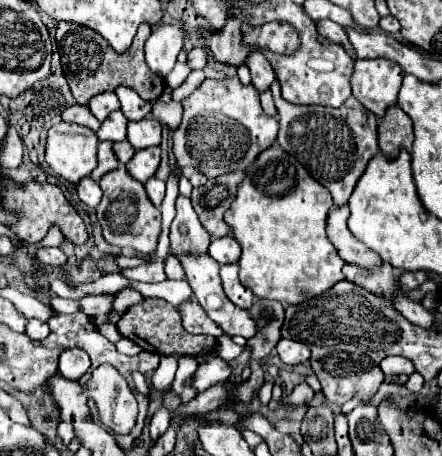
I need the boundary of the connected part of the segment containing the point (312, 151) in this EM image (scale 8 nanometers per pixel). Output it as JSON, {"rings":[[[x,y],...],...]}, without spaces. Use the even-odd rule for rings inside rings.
{"rings":[[[279,81],[271,85],[275,107],[279,113],[279,145],[293,153],[303,167],[333,195],[335,207],[347,205],[359,177],[365,173],[371,157],[379,153],[377,145],[377,117],[367,111],[355,97],[347,99],[339,109],[333,107],[303,107],[285,103],[279,91]]]}

